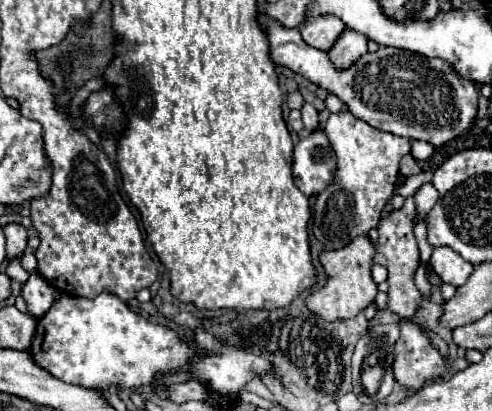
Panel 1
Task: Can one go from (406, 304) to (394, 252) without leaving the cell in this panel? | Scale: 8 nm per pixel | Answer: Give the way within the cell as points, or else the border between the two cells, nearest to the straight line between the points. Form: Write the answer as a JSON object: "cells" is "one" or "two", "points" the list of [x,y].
{"cells":"one","points":[[393,279]]}

